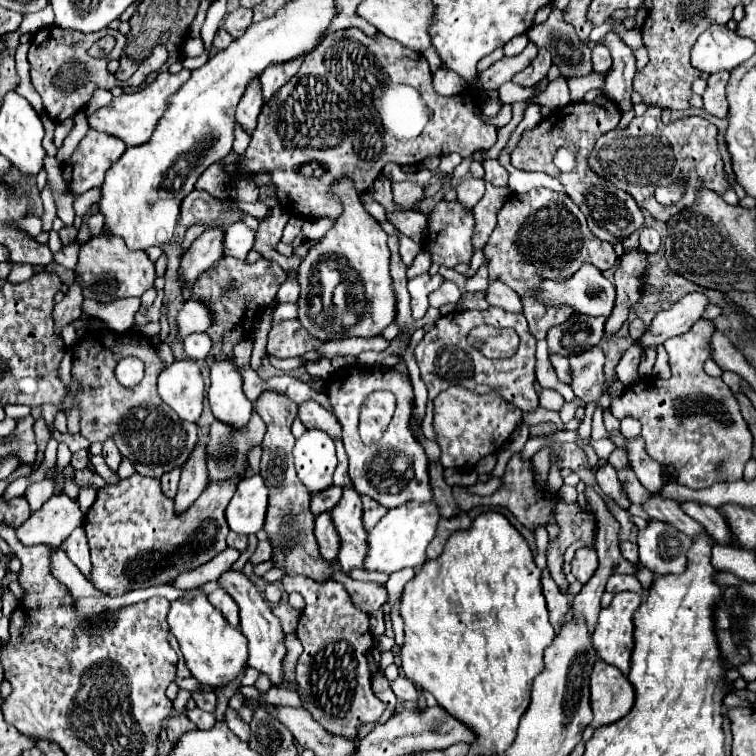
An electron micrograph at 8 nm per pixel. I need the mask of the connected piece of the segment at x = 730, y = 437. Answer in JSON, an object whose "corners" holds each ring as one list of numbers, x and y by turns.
{"corners":[[699,319,685,335,671,337,663,345,669,351,671,377,669,379,639,379,631,387,627,387,619,397,613,399,611,411,617,419,627,415,641,421,641,437,645,439,647,453,659,461,663,467,673,469,675,481,689,489,705,489,717,481,737,481,743,477,745,463,753,457,753,435,741,417,739,403,733,397,733,391,723,383,721,377,709,377,703,371,703,363,709,359,709,339,715,331,713,321]]}

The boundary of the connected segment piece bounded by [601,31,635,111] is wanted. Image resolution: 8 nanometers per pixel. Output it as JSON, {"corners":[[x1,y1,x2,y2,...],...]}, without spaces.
{"corners":[[611,31,603,37,603,45,611,51,613,69,609,73,609,89,601,89,607,97,617,101,621,111,629,111,633,105,629,103,629,95,633,91,633,75,635,75,635,61,633,51]]}

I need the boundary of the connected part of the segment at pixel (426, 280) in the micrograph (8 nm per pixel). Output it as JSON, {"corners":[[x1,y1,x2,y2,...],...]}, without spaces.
{"corners":[[423,273,423,275,409,281,411,311,413,311,415,319,421,319,425,315,425,311,427,311,427,295,431,291,435,291,441,285,441,281,443,281,443,277,439,273,435,273,435,275]]}

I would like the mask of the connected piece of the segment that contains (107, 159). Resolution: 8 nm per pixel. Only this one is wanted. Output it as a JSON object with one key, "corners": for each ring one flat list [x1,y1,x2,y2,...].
{"corners":[[89,131,71,157,63,161,63,177,69,183,73,195,81,195,93,187,99,187,107,169,123,155,125,143,113,135]]}

